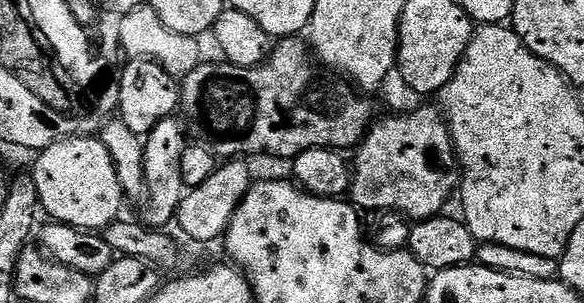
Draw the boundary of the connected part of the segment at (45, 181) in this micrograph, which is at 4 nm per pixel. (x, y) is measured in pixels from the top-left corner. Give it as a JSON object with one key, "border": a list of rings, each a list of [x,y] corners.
{"border":[[[98,136],[66,137],[64,141],[54,141],[48,148],[38,154],[33,168],[36,191],[42,212],[48,213],[52,222],[61,225],[72,225],[78,229],[102,231],[115,221],[120,220],[125,202],[125,194],[121,183],[117,179],[117,171],[109,151],[103,146]]]}

